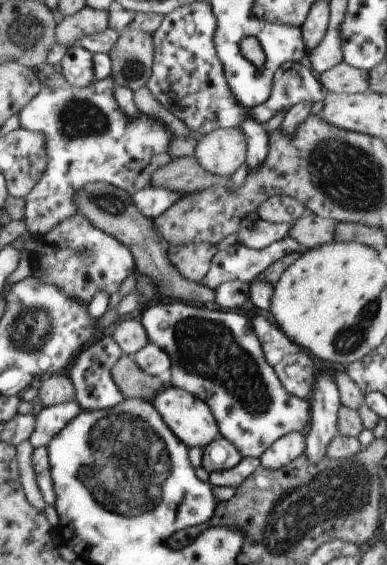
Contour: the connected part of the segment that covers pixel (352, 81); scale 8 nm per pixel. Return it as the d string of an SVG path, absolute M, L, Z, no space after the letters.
M341 61L337 66L317 76L327 93L357 94L367 91L368 73Z

